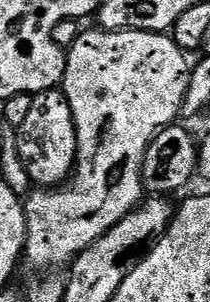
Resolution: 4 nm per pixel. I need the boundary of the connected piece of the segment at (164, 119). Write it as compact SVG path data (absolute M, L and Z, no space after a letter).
M93 27L87 33L82 33L74 41L74 46L68 49L66 53L66 70L62 76L61 90L65 93L68 103L72 107L74 116L74 126L78 136L78 164L76 166L76 175L71 176L70 180L65 182L61 187L50 187L45 190L46 205L29 205L25 206L26 210L26 247L24 250L25 264L30 264L34 269L52 269L48 271L58 271L56 269L69 266L75 257L82 254L96 239L100 239L124 215L128 215L133 209L137 209L144 197L142 187L142 164L144 155L152 143L152 139L160 129L167 129L169 125L175 124L179 120L186 94L186 83L192 68L191 62L186 62L187 54L175 43L173 36L165 33L149 33L148 31L112 31L101 27Z

